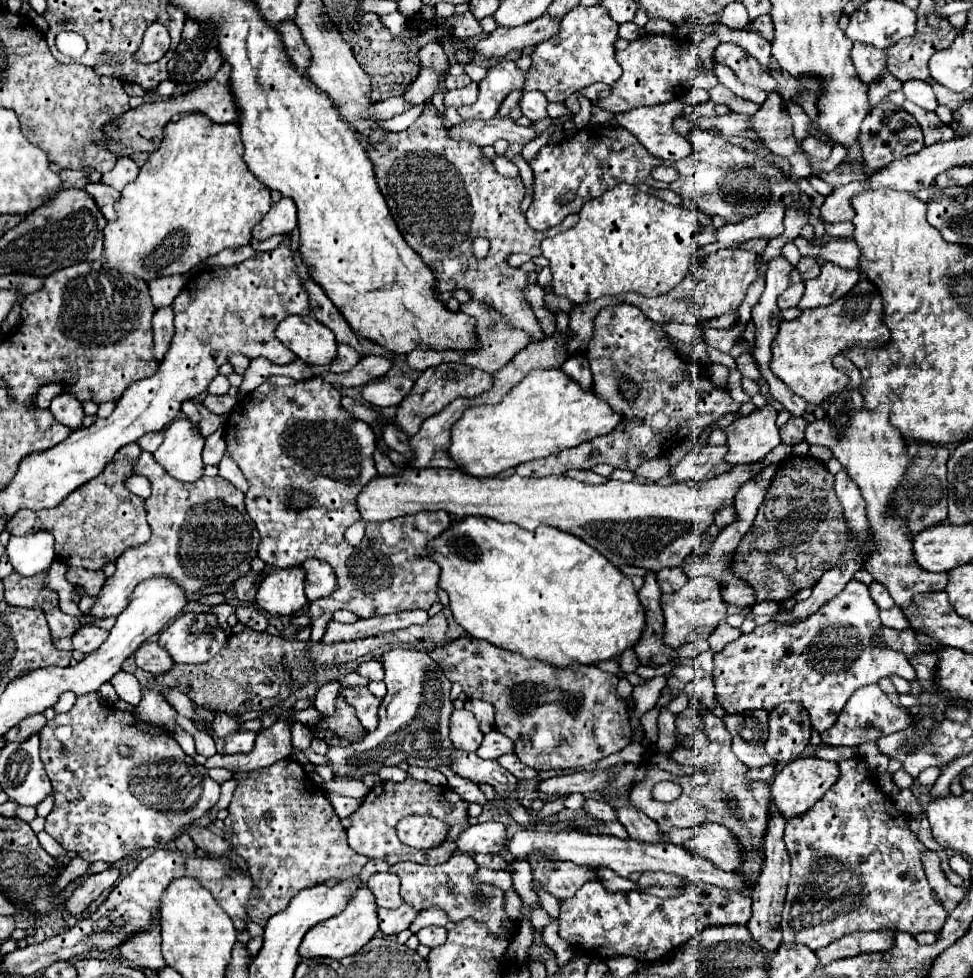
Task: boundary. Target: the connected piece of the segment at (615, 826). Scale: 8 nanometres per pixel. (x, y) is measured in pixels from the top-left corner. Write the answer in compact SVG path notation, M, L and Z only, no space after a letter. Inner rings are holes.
M618 821L605 822L605 827L600 831L600 834L614 835L622 839L628 839L628 833L622 824Z

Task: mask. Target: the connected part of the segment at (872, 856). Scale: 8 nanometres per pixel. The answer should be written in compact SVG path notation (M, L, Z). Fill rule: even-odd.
M850 758L840 762L838 782L804 814L788 820L784 842L788 846L792 876L782 910L782 940L784 944L804 944L812 950L828 946L844 934L856 930L898 930L908 934L934 932L938 934L946 920L946 910L932 892L924 868L920 864L920 852L924 844L908 828L906 814L892 808L890 796L886 796L874 776L864 768L862 758Z

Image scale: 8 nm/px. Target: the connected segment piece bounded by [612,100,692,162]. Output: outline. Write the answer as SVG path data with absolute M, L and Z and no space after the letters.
M672 100L668 104L658 104L658 106L644 106L644 108L636 108L632 112L624 112L624 114L614 114L614 124L630 130L638 140L640 144L656 158L662 158L662 160L680 160L684 156L690 154L690 142L676 134L674 128L672 128L672 120L676 116L682 116L682 110L684 110L684 102L680 100Z

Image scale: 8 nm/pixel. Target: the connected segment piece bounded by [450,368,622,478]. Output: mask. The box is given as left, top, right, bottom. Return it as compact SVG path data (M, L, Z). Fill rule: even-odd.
M544 368L544 370L532 370L516 388L508 392L508 396L496 404L496 406L472 406L464 412L462 420L454 424L452 428L452 446L450 456L458 462L462 470L468 474L474 474L476 478L484 476L498 476L500 472L514 468L522 462L546 458L552 454L558 454L566 448L580 446L582 442L588 442L592 438L610 434L618 424L622 422L622 416L614 412L608 402L598 398L594 390L582 388L572 378L564 376L560 368Z

